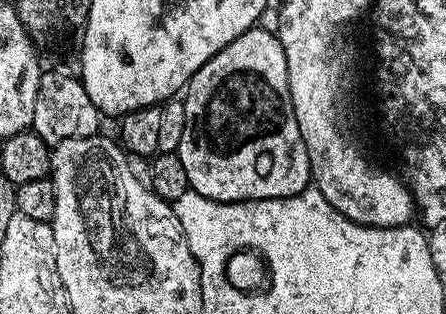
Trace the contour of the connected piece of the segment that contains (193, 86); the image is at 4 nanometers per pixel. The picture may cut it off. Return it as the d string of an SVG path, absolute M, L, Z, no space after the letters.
M263 26L249 28L224 46L184 89L184 138L180 138L178 157L184 162L190 188L204 198L231 204L237 200L275 200L295 196L311 183L310 159L300 138L300 126L290 97L288 68L277 35Z

